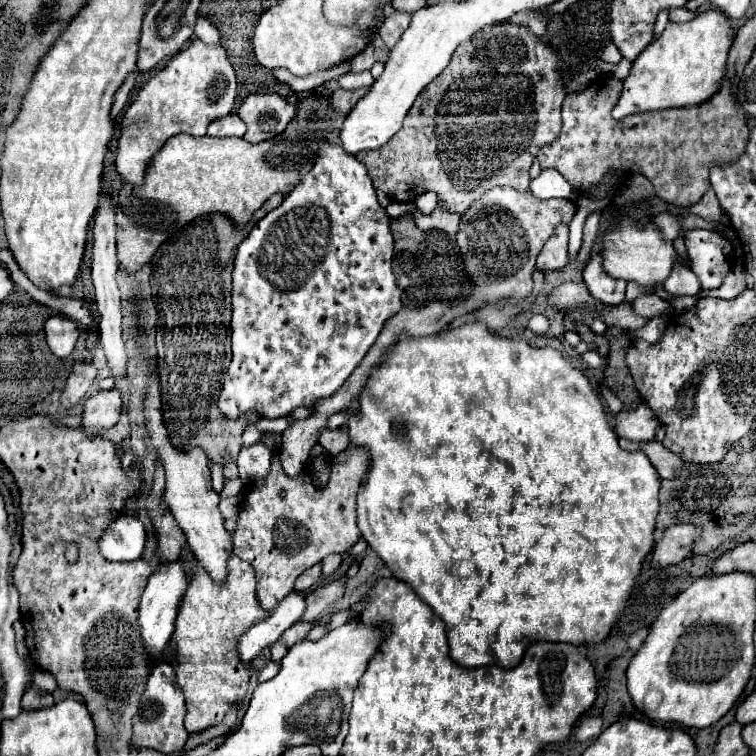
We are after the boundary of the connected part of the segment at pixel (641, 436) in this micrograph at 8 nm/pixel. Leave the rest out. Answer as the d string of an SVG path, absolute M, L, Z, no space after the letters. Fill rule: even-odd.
M639 404L639 408L631 412L619 412L615 420L617 420L617 426L615 426L617 434L633 442L653 440L655 428L659 424L659 420L655 418L655 414L649 410L647 404Z

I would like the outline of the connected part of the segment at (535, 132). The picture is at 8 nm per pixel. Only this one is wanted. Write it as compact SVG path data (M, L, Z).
M495 24L495 26L483 28L481 32L477 32L477 34L473 36L473 40L463 42L463 44L455 50L455 54L453 54L449 66L417 96L417 102L411 106L409 114L405 116L405 122L403 122L401 130L399 130L387 144L379 146L379 148L375 148L375 150L369 150L369 152L357 152L355 158L357 158L361 164L367 166L369 176L373 178L373 186L375 186L377 190L383 190L383 192L385 192L391 200L395 200L395 202L413 202L419 194L423 194L423 192L427 192L427 190L433 190L433 192L439 196L439 200L441 200L443 204L449 204L449 208L451 208L453 212L463 214L475 200L479 200L487 190L491 190L491 188L495 188L495 186L511 186L511 188L515 188L515 190L519 190L519 192L527 192L527 190L529 190L529 168L531 168L531 164L533 164L537 152L539 152L545 144L553 142L553 140L559 136L559 132L561 132L561 104L563 104L563 98L565 98L565 90L563 90L563 84L561 84L559 62L561 62L561 60L559 60L559 54L557 54L551 46L543 44L543 42L541 42L529 28L525 28L525 26Z

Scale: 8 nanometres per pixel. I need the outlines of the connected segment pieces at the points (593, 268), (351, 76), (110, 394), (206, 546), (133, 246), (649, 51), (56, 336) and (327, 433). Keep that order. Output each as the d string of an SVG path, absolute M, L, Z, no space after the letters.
M595 254L585 270L583 270L583 282L587 284L587 288L591 290L591 294L605 302L605 304L621 304L625 300L625 280L617 280L613 276L609 276L603 268L603 258L601 254Z
M347 72L347 74L339 76L337 82L339 82L341 88L355 90L355 88L361 88L361 86L371 86L375 80L373 80L371 72Z
M119 388L97 390L85 400L83 428L91 434L101 434L103 430L117 424L123 412L123 392Z
M151 376L151 386L145 398L145 418L147 418L147 430L151 434L151 444L155 448L157 458L165 466L167 474L167 490L165 490L165 504L171 508L171 514L177 518L179 526L185 530L189 550L197 558L197 562L203 566L203 570L211 576L213 582L223 584L227 576L227 558L233 550L231 534L223 526L223 516L219 512L219 493L211 488L211 472L209 462L203 450L195 448L191 452L179 452L171 446L169 438L165 436L165 424L161 418L161 388L159 378Z
M325 86L315 88L313 92L305 94L297 102L297 114L289 122L283 134L259 142L249 144L245 138L211 138L201 136L193 138L189 134L179 134L169 138L169 142L157 152L153 162L149 164L149 170L145 174L143 186L129 186L123 184L117 198L117 258L121 264L125 264L125 272L137 272L143 264L151 260L151 256L157 252L157 248L181 226L191 222L197 216L203 214L225 214L237 230L245 226L253 212L261 208L261 204L271 194L289 194L297 182L301 182L301 160L305 174L313 168L315 158L319 156L321 144L329 140L331 126L327 122L327 114L331 112L331 90Z
M707 10L683 24L667 24L659 40L651 42L633 62L631 74L623 82L623 94L613 108L613 118L623 118L633 112L651 112L663 108L685 108L707 102L717 94L725 74L727 56L735 40L731 20L719 10Z
M53 314L45 322L45 334L51 352L57 354L59 358L67 358L75 348L75 342L79 338L79 328L77 322L71 320L69 316Z
M344 427L336 430L323 430L319 435L319 443L329 454L333 456L337 455L348 447L348 428Z

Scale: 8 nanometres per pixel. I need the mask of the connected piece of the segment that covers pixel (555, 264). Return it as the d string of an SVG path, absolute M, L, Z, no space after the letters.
M561 224L555 228L547 244L543 246L541 254L537 256L537 268L541 270L559 270L567 266L567 240L569 240L569 228L567 224Z

